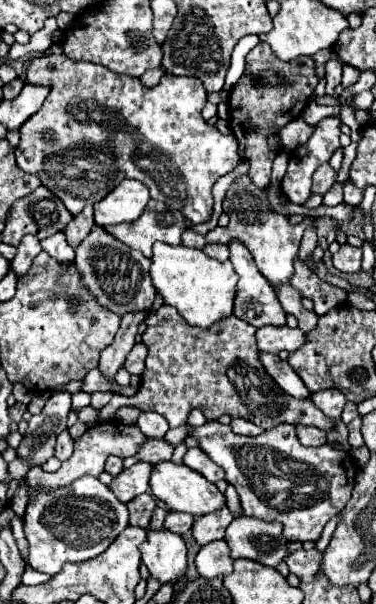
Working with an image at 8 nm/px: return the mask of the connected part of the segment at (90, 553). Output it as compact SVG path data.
M94 476L78 478L74 480L74 484L68 484L66 488L58 488L56 492L40 492L36 500L28 504L26 518L24 518L24 532L30 544L28 562L34 570L56 576L66 562L84 562L102 554L116 540L116 536L128 526L128 520L130 520L130 512L126 504L122 504L114 496L114 492Z

